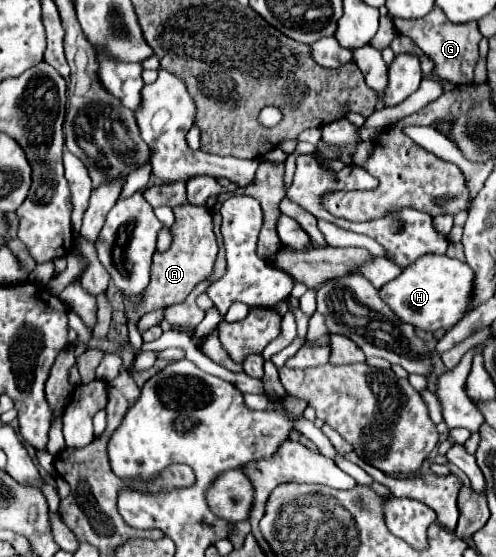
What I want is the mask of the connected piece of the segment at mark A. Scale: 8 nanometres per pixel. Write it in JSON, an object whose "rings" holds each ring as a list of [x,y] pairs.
{"rings":[[[180,205],[174,207],[174,223],[170,227],[172,231],[172,245],[164,253],[154,253],[152,257],[152,277],[150,285],[146,287],[146,297],[142,301],[142,307],[138,311],[132,309],[130,301],[126,303],[126,317],[130,321],[138,321],[144,313],[154,311],[158,307],[170,307],[176,303],[182,303],[188,293],[202,281],[206,281],[214,271],[214,261],[218,253],[218,243],[212,231],[212,215],[208,209],[198,209],[194,205]]]}

